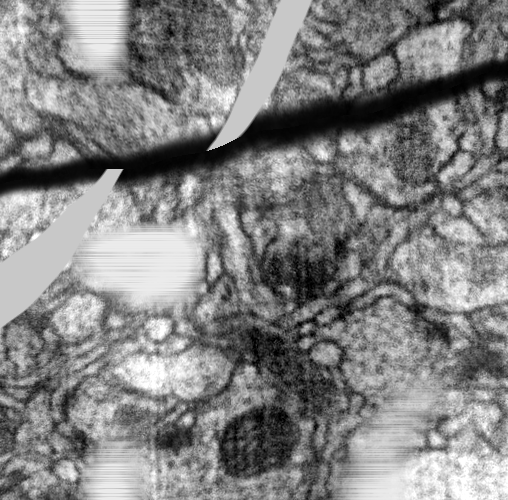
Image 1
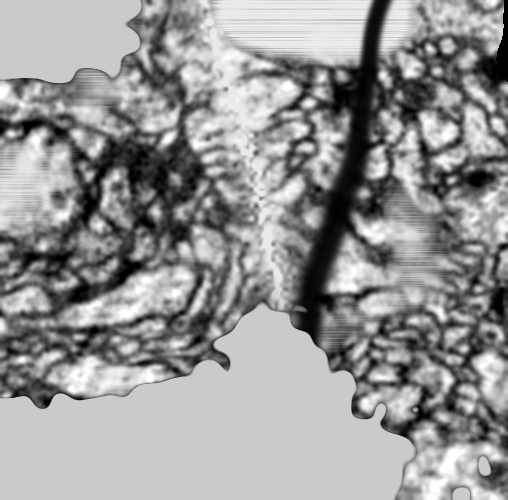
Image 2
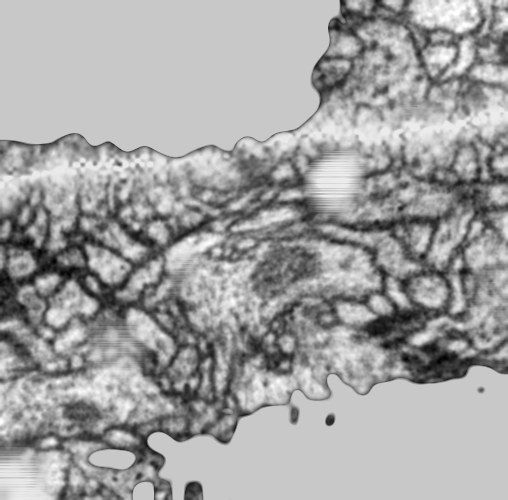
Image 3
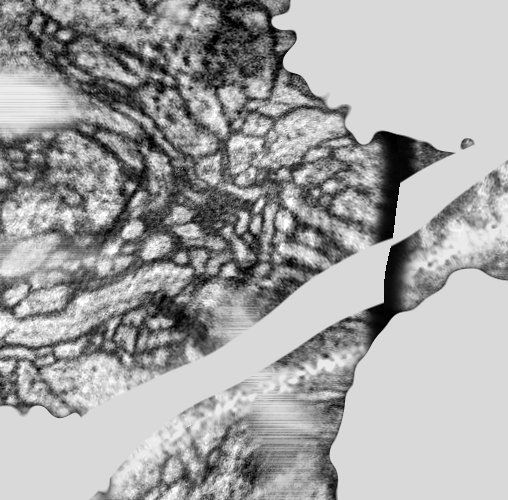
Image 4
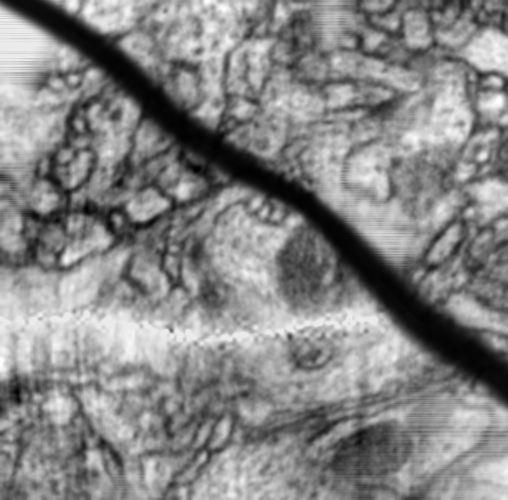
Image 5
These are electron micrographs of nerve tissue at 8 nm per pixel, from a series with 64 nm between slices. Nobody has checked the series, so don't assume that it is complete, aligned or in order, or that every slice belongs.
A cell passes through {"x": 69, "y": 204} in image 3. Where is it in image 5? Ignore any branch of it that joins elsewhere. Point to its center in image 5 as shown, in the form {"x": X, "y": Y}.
{"x": 116, "y": 120}

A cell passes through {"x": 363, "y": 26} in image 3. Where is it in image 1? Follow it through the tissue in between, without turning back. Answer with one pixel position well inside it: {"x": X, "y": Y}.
{"x": 399, "y": 169}

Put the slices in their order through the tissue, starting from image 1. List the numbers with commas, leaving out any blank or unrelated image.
1, 2, 4, 5, 3

